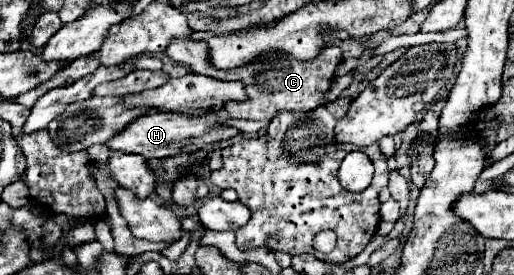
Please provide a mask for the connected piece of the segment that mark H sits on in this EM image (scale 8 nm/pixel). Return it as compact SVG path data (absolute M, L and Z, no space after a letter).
M147 113L131 121L123 131L113 135L105 145L111 151L123 151L123 153L137 153L143 155L145 159L151 157L167 157L169 153L177 153L177 149L207 149L209 145L215 145L221 139L229 139L237 135L239 131L227 127L227 125L207 125L199 117L191 115L179 115L179 113Z

